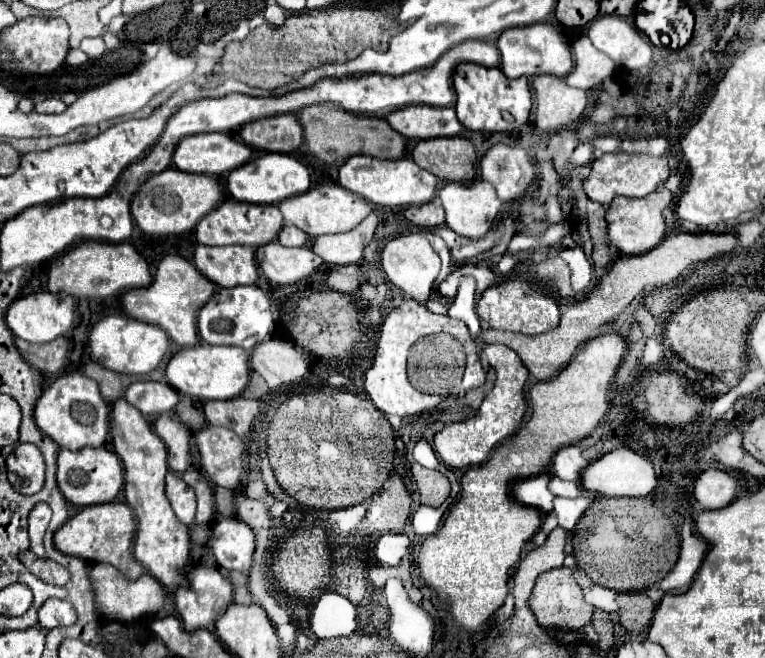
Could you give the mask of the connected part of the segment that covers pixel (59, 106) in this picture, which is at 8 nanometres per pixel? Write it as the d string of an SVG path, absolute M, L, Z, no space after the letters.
M46 98L44 102L36 104L34 108L36 112L44 112L44 114L60 114L66 110L66 104L60 98Z

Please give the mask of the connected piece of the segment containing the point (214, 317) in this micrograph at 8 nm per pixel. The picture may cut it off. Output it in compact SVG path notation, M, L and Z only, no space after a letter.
M258 286L220 288L198 314L200 338L216 346L240 346L252 350L256 344L268 340L274 332L274 318L268 296Z

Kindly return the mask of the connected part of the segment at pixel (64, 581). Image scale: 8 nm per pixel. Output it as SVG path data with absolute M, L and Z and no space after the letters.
M26 550L26 552L20 554L20 562L36 578L40 578L40 580L44 580L44 582L48 582L52 586L68 586L70 584L70 572L64 566L60 566L60 564L48 560L48 558L46 560L38 560L32 552Z

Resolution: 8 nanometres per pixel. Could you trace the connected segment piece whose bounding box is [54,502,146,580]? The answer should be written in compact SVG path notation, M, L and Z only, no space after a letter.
M110 502L110 504L100 504L100 506L90 506L78 512L74 518L70 518L56 534L54 534L54 544L60 552L68 556L82 558L86 562L106 562L116 566L124 576L130 580L146 574L144 566L138 564L132 556L132 540L136 532L136 522L132 508L126 504Z

